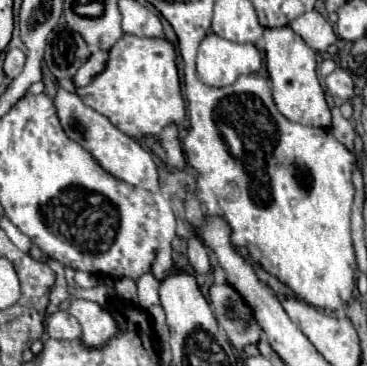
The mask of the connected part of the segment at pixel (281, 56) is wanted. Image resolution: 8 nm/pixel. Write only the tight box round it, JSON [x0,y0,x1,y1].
[264,26,330,128]

